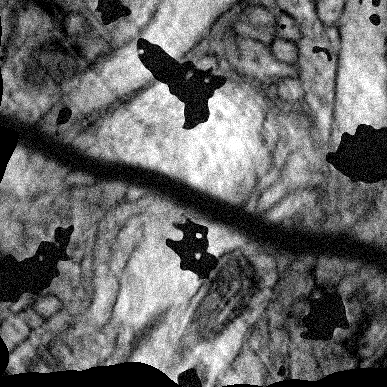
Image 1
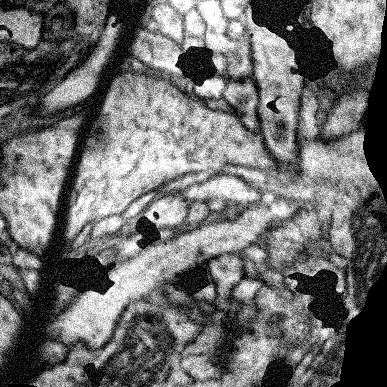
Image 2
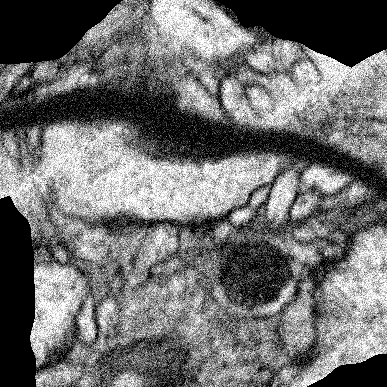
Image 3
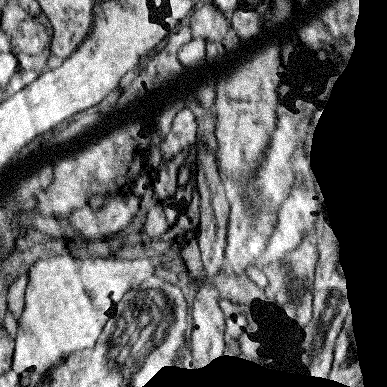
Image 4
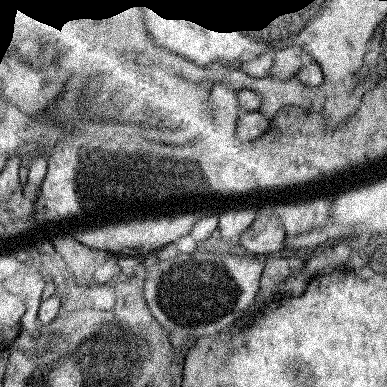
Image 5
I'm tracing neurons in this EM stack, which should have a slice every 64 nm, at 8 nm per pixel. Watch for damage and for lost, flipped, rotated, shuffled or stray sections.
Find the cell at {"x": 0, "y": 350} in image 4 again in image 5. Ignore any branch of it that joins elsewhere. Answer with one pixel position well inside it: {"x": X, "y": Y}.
{"x": 49, "y": 309}

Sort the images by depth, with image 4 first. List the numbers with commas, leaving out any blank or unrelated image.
4, 1, 2, 3, 5

